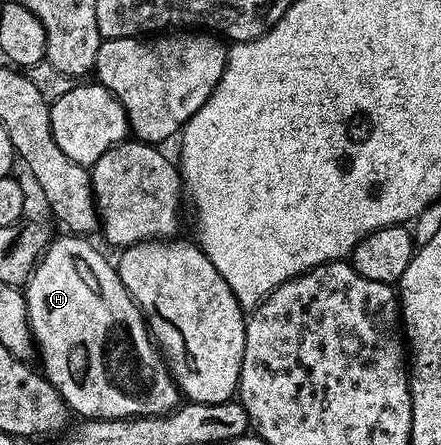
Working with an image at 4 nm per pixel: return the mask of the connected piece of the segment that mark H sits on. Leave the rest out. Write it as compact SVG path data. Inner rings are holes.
M64 233L64 236L53 238L48 245L48 250L44 252L40 263L32 271L26 286L23 288L24 303L28 307L28 323L32 326L32 337L35 350L38 352L38 359L44 362L42 366L43 374L58 389L58 393L64 398L68 405L69 412L85 419L117 419L118 417L138 417L139 415L164 415L172 411L181 402L182 396L179 387L172 374L168 371L168 365L164 361L163 354L156 346L152 332L148 329L148 323L144 319L144 314L140 312L139 305L130 297L128 290L122 285L118 277L113 260L107 259L98 248L92 244L93 240L88 237L81 237L75 233Z

